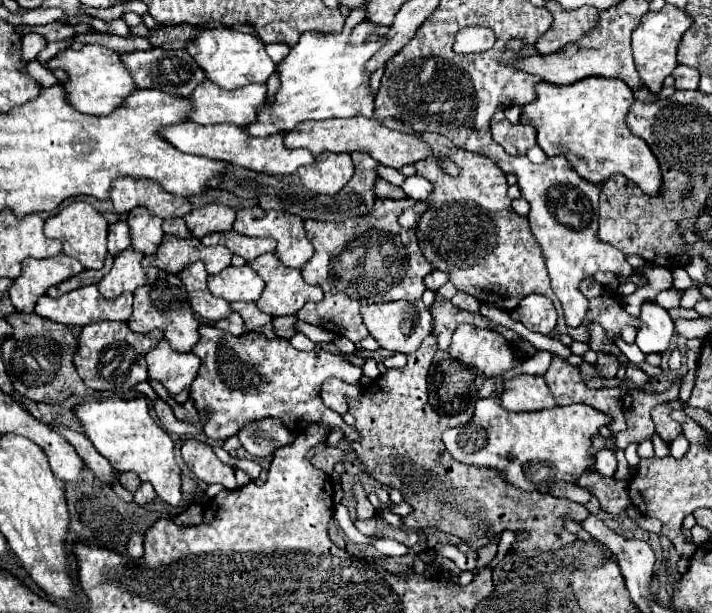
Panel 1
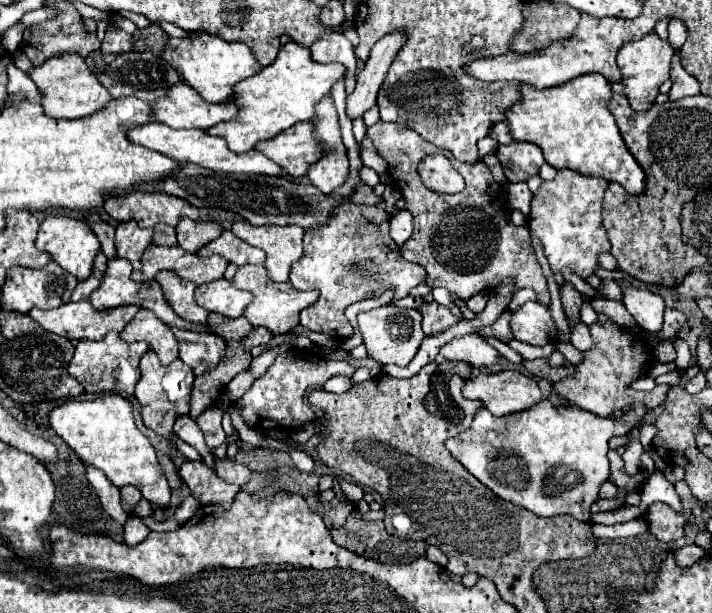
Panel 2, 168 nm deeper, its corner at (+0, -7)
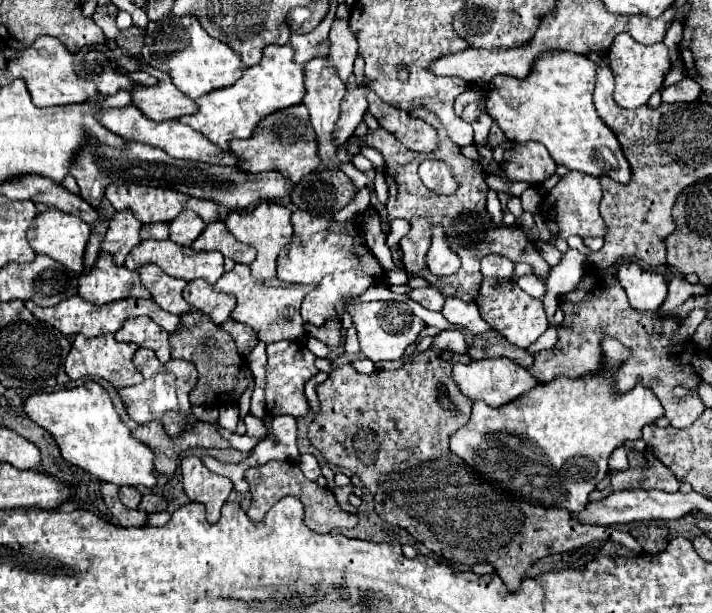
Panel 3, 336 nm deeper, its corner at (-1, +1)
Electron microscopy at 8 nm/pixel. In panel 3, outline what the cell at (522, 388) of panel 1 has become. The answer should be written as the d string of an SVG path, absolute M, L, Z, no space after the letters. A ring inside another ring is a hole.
M485 358L485 360L473 360L469 364L453 364L453 380L459 386L459 390L471 398L471 400L483 400L489 406L497 408L503 406L505 402L515 400L517 396L521 396L523 392L531 390L533 386L537 386L537 380L533 380L533 376L529 376L529 372L515 364L509 358Z

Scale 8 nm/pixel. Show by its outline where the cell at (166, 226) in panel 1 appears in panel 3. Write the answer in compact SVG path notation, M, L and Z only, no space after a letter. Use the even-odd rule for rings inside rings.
M143 224L141 240L167 240L169 238L169 224Z

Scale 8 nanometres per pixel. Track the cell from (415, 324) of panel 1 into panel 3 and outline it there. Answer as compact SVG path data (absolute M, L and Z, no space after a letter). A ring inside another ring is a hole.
M351 300L345 304L345 310L349 312L353 326L357 330L361 352L371 362L399 360L403 356L405 348L411 342L415 342L419 332L425 328L425 322L419 320L405 302L397 302L397 300L379 300L379 302Z

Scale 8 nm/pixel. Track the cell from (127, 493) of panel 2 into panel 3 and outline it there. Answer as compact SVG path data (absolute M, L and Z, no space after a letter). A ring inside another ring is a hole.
M121 486L121 488L119 488L119 500L121 500L127 508L135 510L135 508L139 506L139 502L141 502L141 494L139 494L133 486Z

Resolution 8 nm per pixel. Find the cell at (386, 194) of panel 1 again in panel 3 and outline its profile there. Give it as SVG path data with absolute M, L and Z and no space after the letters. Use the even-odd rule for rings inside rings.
M321 168L305 176L293 192L291 202L319 218L333 216L355 198L353 182L339 168Z

